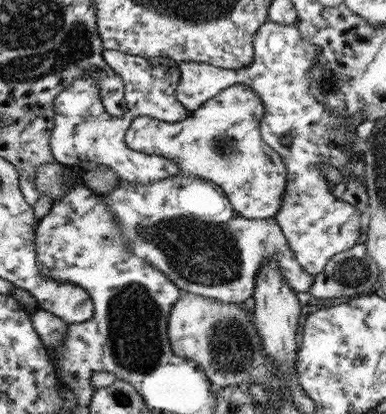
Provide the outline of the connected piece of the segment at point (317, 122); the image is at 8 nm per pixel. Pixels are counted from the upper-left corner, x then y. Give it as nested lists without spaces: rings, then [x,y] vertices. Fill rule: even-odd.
[[[268,21],[261,26],[254,65],[224,69],[202,62],[181,62],[181,83],[174,94],[189,111],[204,107],[217,93],[236,84],[248,86],[261,97],[266,109],[261,120],[262,138],[277,150],[288,167],[288,187],[281,211],[274,218],[303,269],[316,278],[336,253],[354,247],[360,237],[360,213],[354,204],[334,195],[333,185],[322,176],[319,163],[329,163],[340,170],[349,163],[349,157],[360,153],[356,127],[362,123],[364,113],[339,116],[311,94],[309,71],[320,56],[319,49],[316,44],[305,41],[297,24]]]

